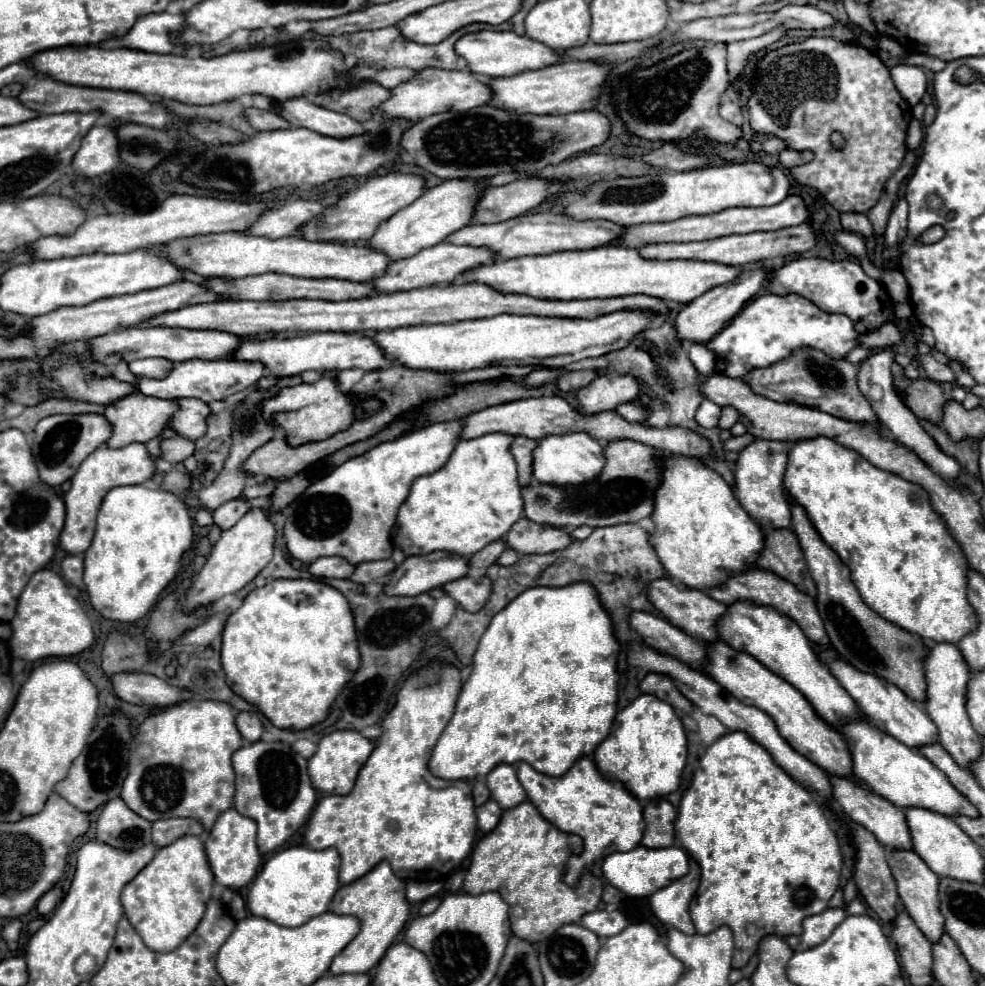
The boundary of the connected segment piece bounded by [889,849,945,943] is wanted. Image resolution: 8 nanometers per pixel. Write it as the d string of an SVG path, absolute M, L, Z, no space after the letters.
M893 849L889 853L889 867L895 877L897 893L899 893L903 907L913 917L917 927L927 935L927 939L935 943L939 939L939 935L943 935L943 931L945 931L943 929L943 915L939 911L939 897L937 897L939 877L927 867L927 863L915 851L907 851L907 849Z

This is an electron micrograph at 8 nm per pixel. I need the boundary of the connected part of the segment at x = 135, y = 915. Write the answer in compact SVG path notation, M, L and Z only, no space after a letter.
M183 835L159 849L153 861L123 889L125 915L147 947L153 951L173 951L199 925L211 899L213 883L215 877L207 863L203 841L195 835Z

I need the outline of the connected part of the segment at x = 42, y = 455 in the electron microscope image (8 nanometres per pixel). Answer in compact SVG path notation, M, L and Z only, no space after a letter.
M51 415L37 423L35 439L31 445L33 459L37 463L39 479L49 487L59 487L69 481L81 461L89 457L95 449L105 445L111 437L111 425L103 415Z

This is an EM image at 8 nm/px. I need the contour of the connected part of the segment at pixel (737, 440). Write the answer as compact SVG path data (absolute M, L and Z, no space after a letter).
M747 433L747 435L741 435L741 437L731 437L731 439L725 441L723 449L725 449L725 451L741 451L741 449L743 449L745 445L749 445L753 439L755 439L755 437L751 437L749 433Z

